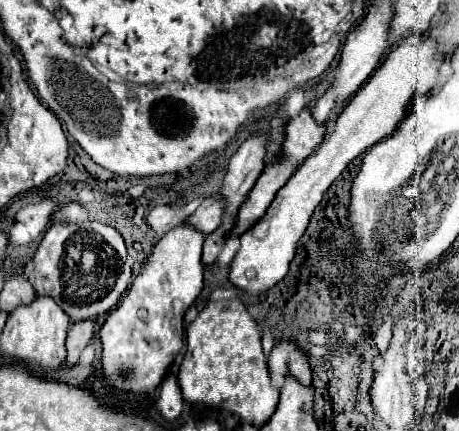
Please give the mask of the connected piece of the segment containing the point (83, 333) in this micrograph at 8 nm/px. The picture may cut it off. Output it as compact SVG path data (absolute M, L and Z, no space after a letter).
M95 317L71 325L67 333L67 363L69 365L75 365L79 361L81 351L93 339L93 327L95 327Z

